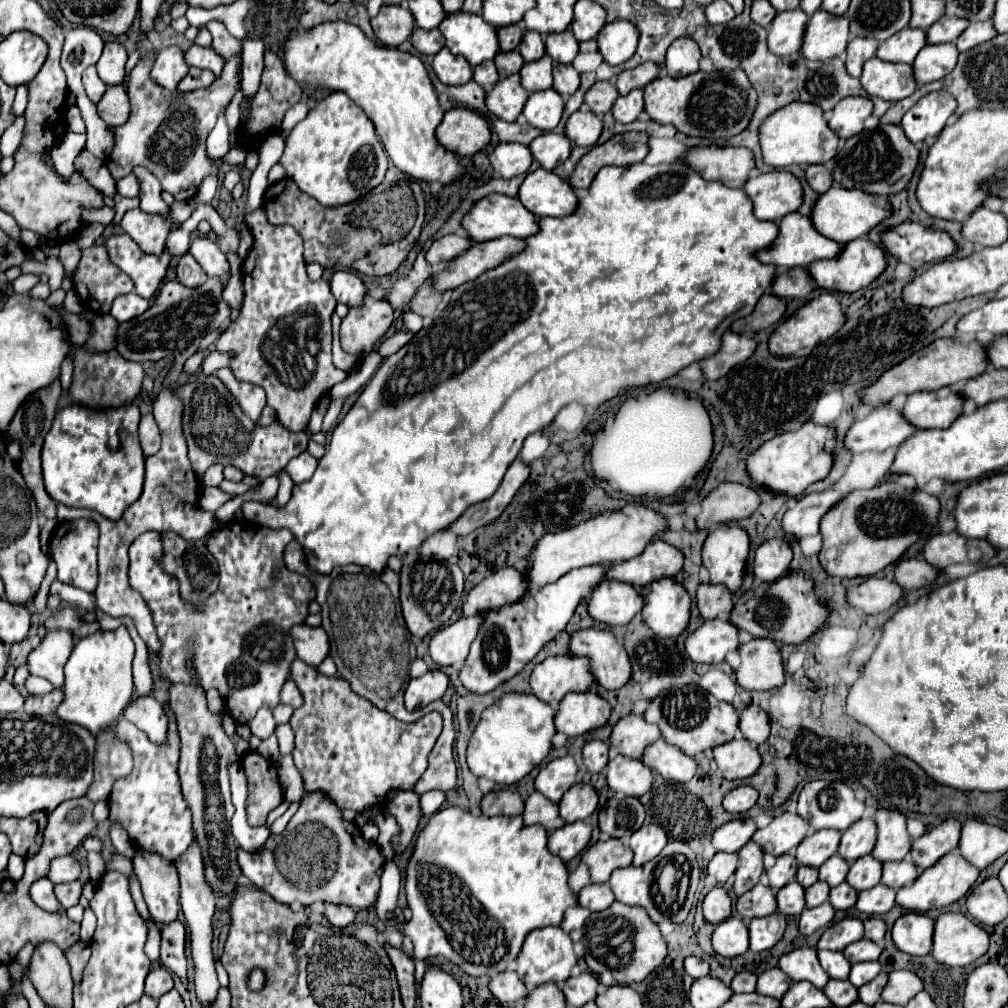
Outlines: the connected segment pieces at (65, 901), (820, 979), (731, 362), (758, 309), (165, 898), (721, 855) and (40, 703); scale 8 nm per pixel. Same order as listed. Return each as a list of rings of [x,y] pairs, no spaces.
[[[79,880],[69,882],[69,884],[57,884],[55,886],[55,898],[59,900],[59,904],[63,908],[71,908],[71,906],[75,906],[79,902],[81,888],[83,888],[83,884]]]
[[[799,948],[799,950],[793,950],[793,952],[785,954],[785,956],[781,956],[779,968],[793,982],[807,980],[815,988],[825,988],[825,984],[829,982],[829,976],[821,968],[821,964],[817,960],[817,952],[813,948]]]
[[[725,332],[721,350],[715,356],[701,360],[705,378],[719,380],[733,366],[737,366],[737,364],[745,362],[749,356],[753,356],[755,348],[757,348],[755,338],[747,338],[747,336],[741,336],[741,334],[735,334],[735,332]]]
[[[767,292],[755,306],[755,312],[747,318],[749,324],[747,328],[749,330],[763,330],[763,328],[769,328],[773,324],[777,324],[781,320],[781,316],[785,314],[787,310],[787,302],[771,292]]]
[[[137,846],[131,860],[151,916],[169,924],[179,912],[179,880],[175,864]]]
[[[717,852],[715,858],[707,866],[707,872],[711,876],[715,876],[719,884],[723,884],[723,882],[729,880],[731,874],[735,874],[737,864],[739,864],[739,856],[735,852],[733,854],[729,854],[729,852]]]
[[[51,690],[49,694],[43,694],[43,696],[27,696],[23,710],[29,716],[53,714],[61,700],[63,700],[63,690]]]

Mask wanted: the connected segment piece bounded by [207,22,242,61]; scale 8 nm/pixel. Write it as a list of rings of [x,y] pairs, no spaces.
[[[209,22],[207,30],[212,36],[212,48],[225,60],[241,53],[241,41],[229,34],[225,24]]]

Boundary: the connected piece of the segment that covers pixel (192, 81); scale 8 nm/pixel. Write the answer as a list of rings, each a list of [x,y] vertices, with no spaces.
[[[189,68],[189,74],[179,82],[177,90],[179,92],[193,92],[199,88],[209,86],[215,80],[215,76],[209,70],[197,70],[197,68]]]

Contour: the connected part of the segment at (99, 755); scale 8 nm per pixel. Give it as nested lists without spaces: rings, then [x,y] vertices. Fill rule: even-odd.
[[[113,728],[99,732],[97,748],[95,748],[95,774],[93,784],[85,798],[91,802],[107,800],[111,794],[111,786],[117,778],[127,776],[133,768],[133,756],[127,744],[119,742]]]

